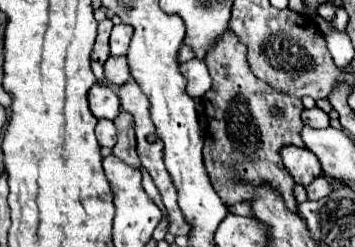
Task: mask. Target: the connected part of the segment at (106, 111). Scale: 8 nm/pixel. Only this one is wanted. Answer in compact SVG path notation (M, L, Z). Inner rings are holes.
M94 84L88 92L88 102L90 102L90 110L96 118L108 118L108 120L114 120L120 112L120 102L118 102L118 96L102 86L102 84Z

